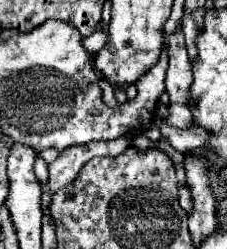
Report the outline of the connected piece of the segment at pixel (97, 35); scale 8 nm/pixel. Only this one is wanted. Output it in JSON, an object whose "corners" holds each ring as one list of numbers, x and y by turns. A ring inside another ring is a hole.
{"corners":[[101,21,101,23,97,23,95,33,83,39,83,45,85,45,85,49,89,49,89,53,95,55,105,45,105,41,107,41,107,35,103,33,103,21]]}

